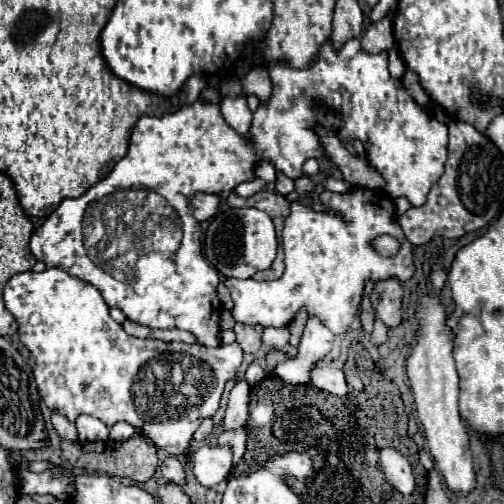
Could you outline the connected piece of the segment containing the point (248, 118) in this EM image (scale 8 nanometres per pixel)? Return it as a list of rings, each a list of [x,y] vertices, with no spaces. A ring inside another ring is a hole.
[[[238,96],[238,98],[222,98],[220,108],[222,108],[222,116],[226,118],[226,122],[240,136],[248,136],[250,124],[252,124],[252,112],[246,106],[246,98],[244,96]]]

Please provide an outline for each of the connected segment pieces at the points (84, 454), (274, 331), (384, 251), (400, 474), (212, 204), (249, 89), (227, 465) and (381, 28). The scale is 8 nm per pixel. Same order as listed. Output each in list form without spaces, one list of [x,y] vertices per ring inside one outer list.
[[[138,432],[138,436],[124,440],[124,442],[62,442],[62,452],[64,458],[80,470],[88,470],[88,472],[100,472],[100,474],[108,474],[108,476],[124,476],[124,478],[132,478],[136,482],[146,482],[148,478],[152,478],[152,474],[156,472],[156,448],[150,442],[150,438],[146,438],[144,434]]]
[[[266,328],[262,332],[262,342],[270,348],[276,348],[276,350],[284,348],[288,344],[288,338],[290,338],[288,328]]]
[[[382,234],[382,236],[378,236],[378,238],[372,240],[372,248],[374,248],[378,254],[382,254],[382,256],[394,256],[394,254],[398,254],[400,244],[398,244],[396,238],[392,238],[392,236],[388,236],[388,234]]]
[[[382,448],[380,450],[380,468],[386,480],[398,492],[414,492],[414,476],[410,474],[410,464],[398,450]]]
[[[198,192],[192,198],[192,212],[198,222],[204,222],[212,218],[218,212],[218,196],[208,192]]]
[[[252,68],[244,78],[242,78],[242,88],[244,94],[254,94],[258,96],[260,104],[266,104],[270,94],[272,94],[272,82],[268,76],[266,68]]]
[[[206,444],[192,454],[192,466],[196,480],[206,488],[214,488],[232,470],[232,450],[230,446]]]
[[[386,16],[380,22],[374,22],[366,28],[366,32],[360,38],[362,50],[364,52],[382,52],[390,50],[394,46],[394,36],[392,36],[392,18]]]

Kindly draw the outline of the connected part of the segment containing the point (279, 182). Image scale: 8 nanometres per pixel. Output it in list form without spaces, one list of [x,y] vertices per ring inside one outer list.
[[[276,172],[276,192],[282,196],[288,196],[292,190],[294,190],[294,180],[282,172]]]

